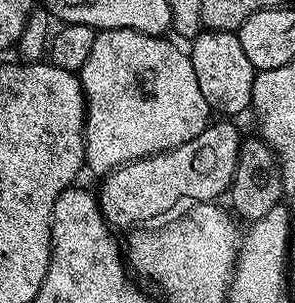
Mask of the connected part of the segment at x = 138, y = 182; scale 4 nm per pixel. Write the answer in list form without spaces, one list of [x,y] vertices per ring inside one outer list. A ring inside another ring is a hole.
[[[212,122],[200,135],[193,137],[193,141],[185,141],[185,145],[177,145],[168,151],[150,155],[144,159],[135,159],[123,167],[116,167],[110,175],[100,182],[103,184],[97,187],[99,208],[104,221],[112,228],[126,229],[133,225],[133,221],[142,221],[150,216],[157,216],[157,213],[165,213],[165,209],[177,205],[177,201],[182,199],[194,197],[215,201],[220,198],[218,195],[226,196],[237,169],[241,134],[239,135],[238,129],[231,124],[234,122],[219,122],[223,123]]]

